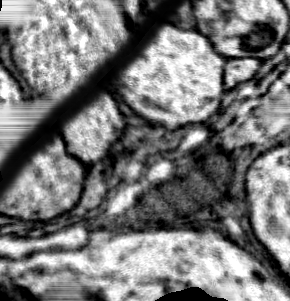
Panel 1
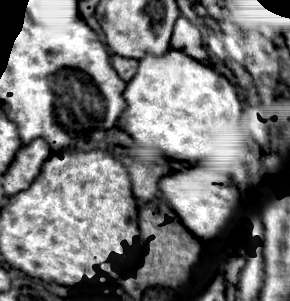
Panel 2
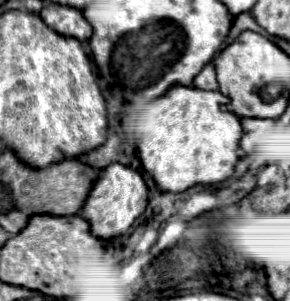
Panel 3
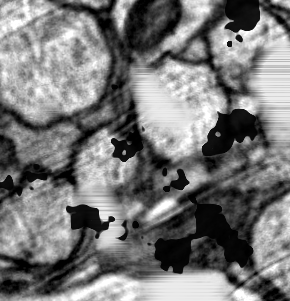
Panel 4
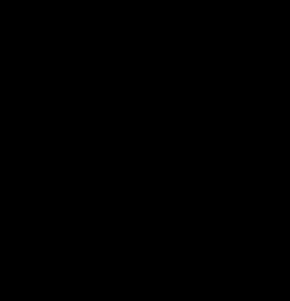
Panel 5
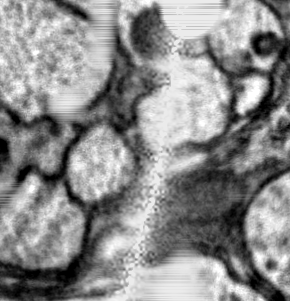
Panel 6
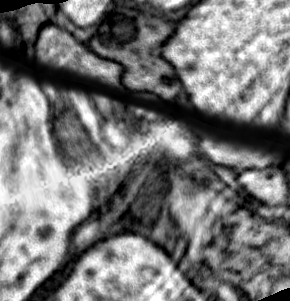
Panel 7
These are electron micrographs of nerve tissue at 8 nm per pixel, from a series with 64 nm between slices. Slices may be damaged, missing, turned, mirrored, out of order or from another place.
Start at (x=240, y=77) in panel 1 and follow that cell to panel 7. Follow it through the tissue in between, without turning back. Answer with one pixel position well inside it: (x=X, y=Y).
(x=268, y=184)

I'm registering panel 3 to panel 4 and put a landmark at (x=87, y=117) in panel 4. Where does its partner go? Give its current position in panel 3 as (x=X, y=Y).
(x=94, y=153)

